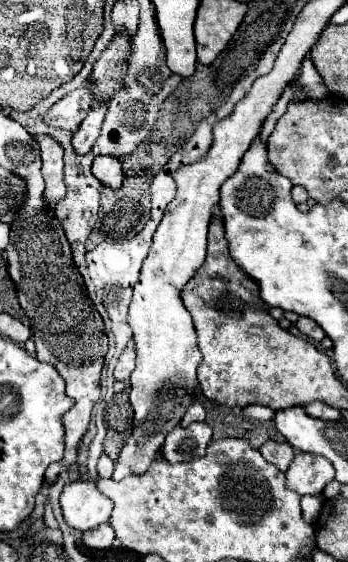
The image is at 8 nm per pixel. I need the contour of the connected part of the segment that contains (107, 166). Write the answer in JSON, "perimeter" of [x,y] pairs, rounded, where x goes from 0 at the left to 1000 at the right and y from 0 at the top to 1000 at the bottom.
{"perimeter":[[[279,278],[279,281],[267,285],[261,306],[267,306],[267,313],[273,313],[290,327],[302,327],[302,331],[313,331],[313,335],[325,335],[325,338],[348,335],[348,327],[353,327],[348,288],[342,288],[336,281],[325,281],[325,278]]]}

